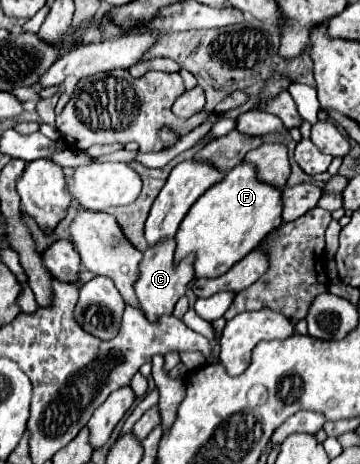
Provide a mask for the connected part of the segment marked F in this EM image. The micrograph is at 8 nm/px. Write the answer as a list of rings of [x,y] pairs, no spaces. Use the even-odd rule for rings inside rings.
[[[240,163],[228,175],[224,181],[212,185],[188,211],[188,215],[182,219],[180,229],[176,233],[176,261],[186,257],[188,253],[196,253],[194,271],[196,277],[218,277],[226,273],[234,263],[244,259],[256,245],[274,229],[282,225],[282,191],[276,187],[266,185],[258,179],[256,167],[250,163]]]

